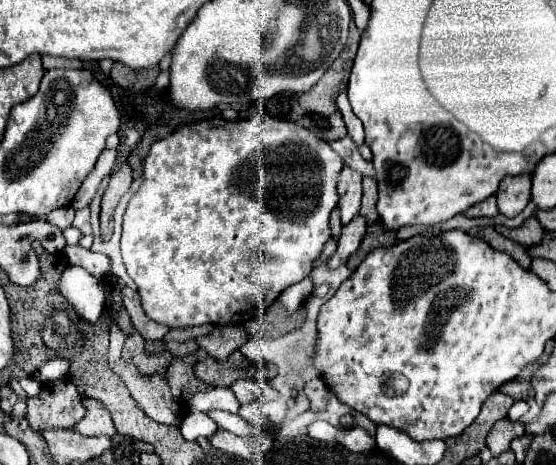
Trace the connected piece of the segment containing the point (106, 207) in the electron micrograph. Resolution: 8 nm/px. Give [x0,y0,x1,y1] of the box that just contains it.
[101,165,133,227]

